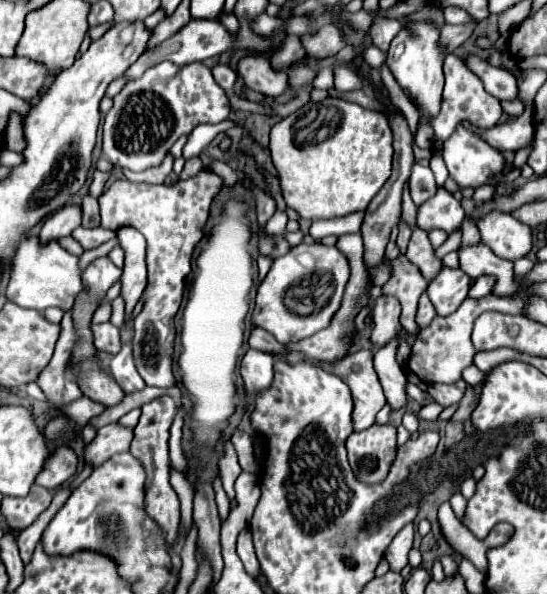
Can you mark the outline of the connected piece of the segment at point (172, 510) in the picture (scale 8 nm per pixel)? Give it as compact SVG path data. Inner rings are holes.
M164 395L158 397L146 405L142 405L142 417L138 421L138 425L134 427L134 439L132 439L132 447L130 453L140 459L140 463L144 463L146 473L148 473L148 483L146 483L146 511L152 519L156 519L156 523L160 523L164 527L164 531L168 533L168 541L176 539L176 531L178 531L178 523L180 523L180 501L176 491L170 485L170 455L168 455L168 429L172 425L172 419L176 415L176 405L172 401L172 397Z

